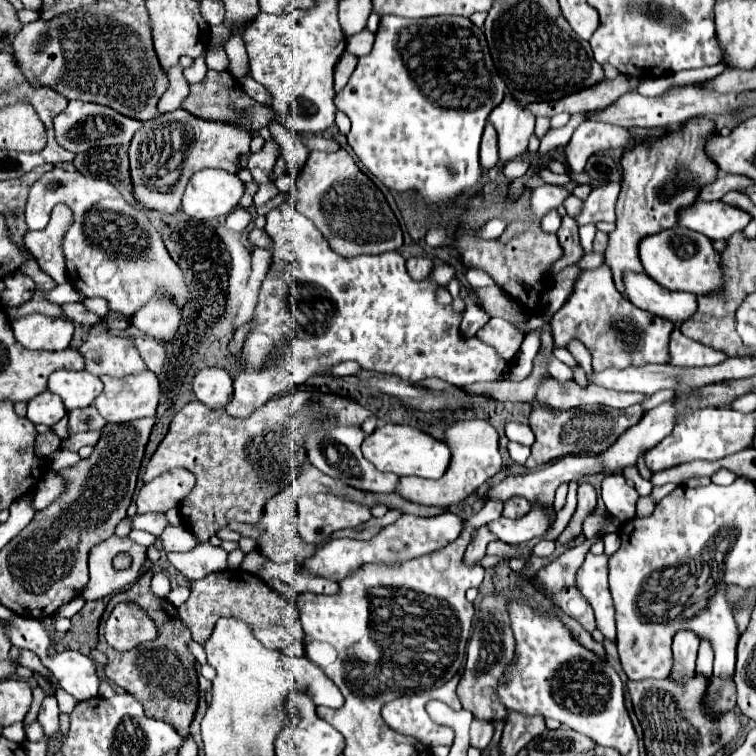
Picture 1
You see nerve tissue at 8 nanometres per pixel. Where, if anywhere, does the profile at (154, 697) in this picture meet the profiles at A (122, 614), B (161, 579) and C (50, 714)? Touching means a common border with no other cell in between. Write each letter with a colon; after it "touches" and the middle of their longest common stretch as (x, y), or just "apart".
A: touches (141, 642)
B: touches (153, 592)
C: apart

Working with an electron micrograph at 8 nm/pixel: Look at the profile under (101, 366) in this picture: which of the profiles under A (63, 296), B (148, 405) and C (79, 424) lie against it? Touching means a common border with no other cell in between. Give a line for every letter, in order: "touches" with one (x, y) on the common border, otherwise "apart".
A: apart
B: touches (123, 376)
C: apart

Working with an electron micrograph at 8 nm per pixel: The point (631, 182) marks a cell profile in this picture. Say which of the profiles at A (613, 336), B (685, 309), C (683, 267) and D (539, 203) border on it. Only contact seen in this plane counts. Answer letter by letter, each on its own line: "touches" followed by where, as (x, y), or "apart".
A: touches (613, 278)
B: touches (623, 277)
C: touches (643, 239)
D: apart

